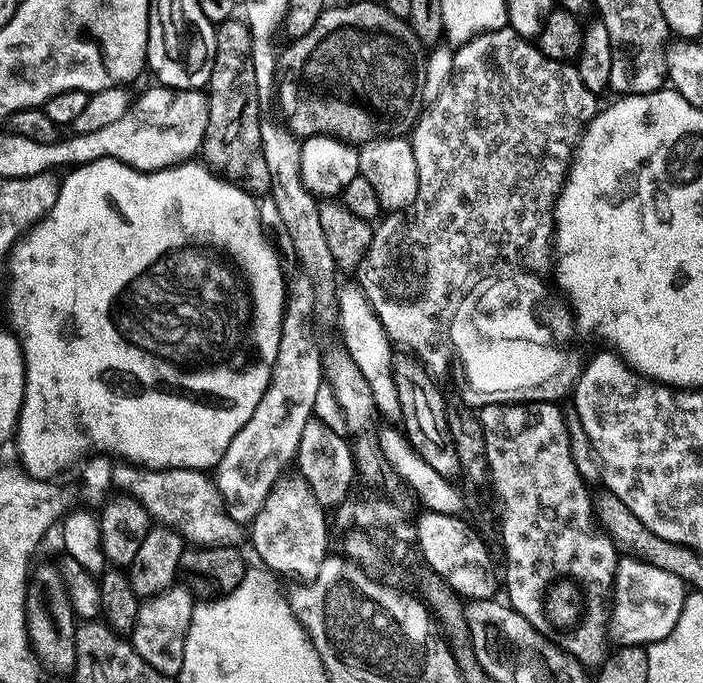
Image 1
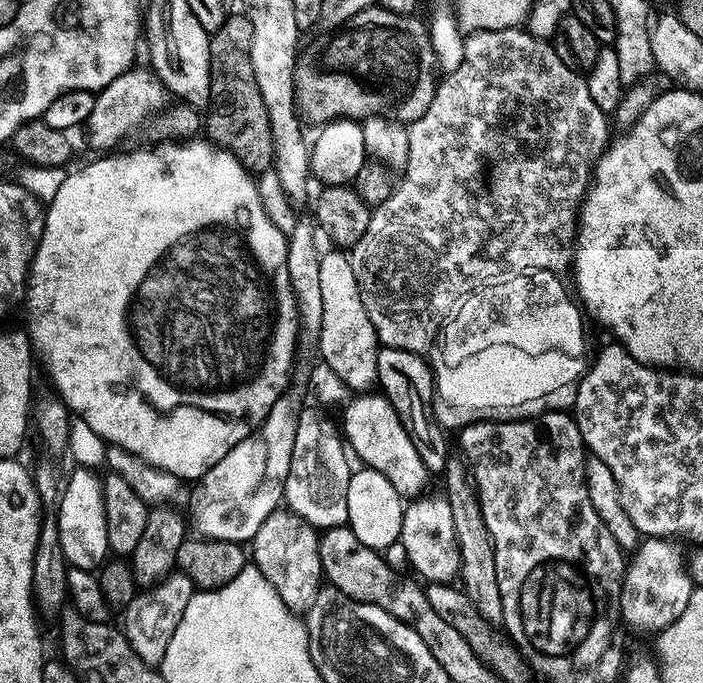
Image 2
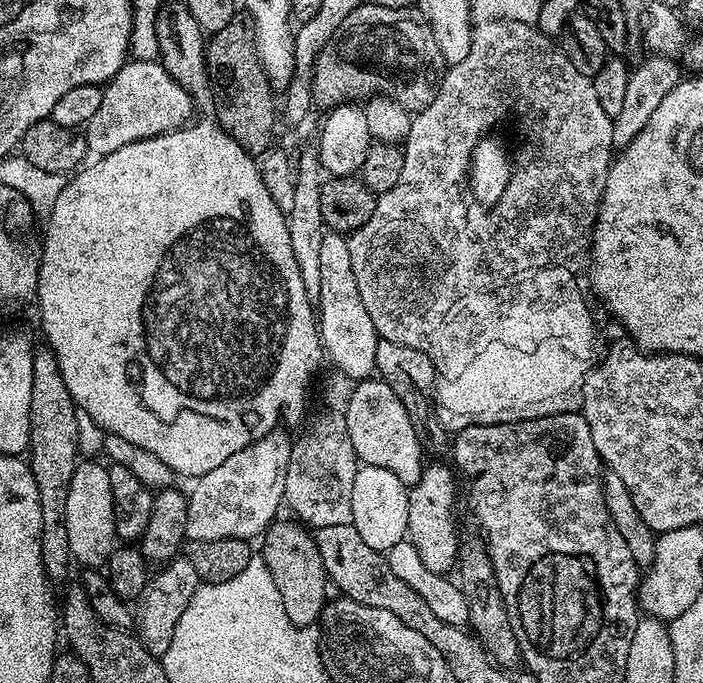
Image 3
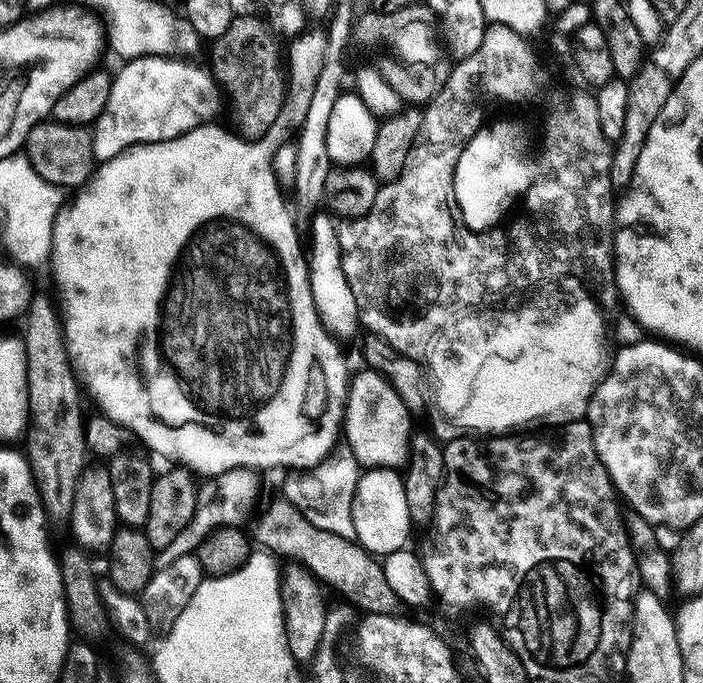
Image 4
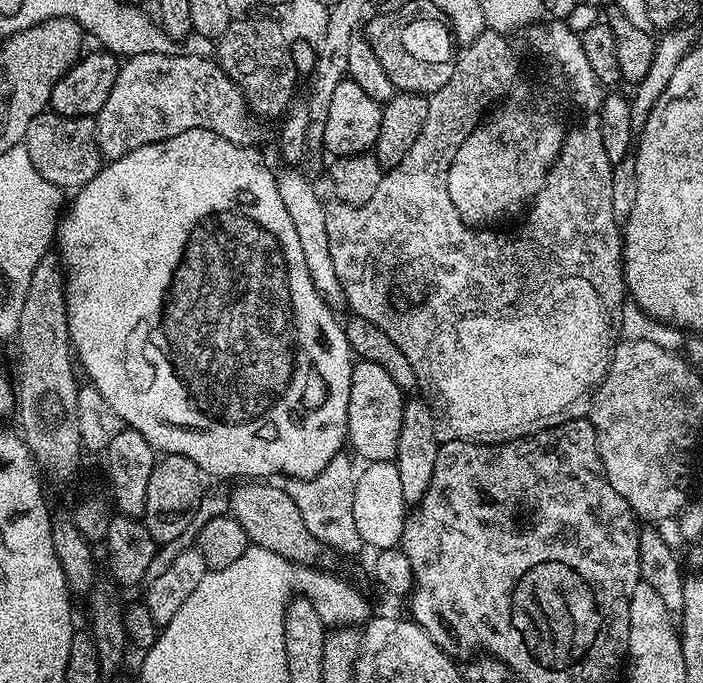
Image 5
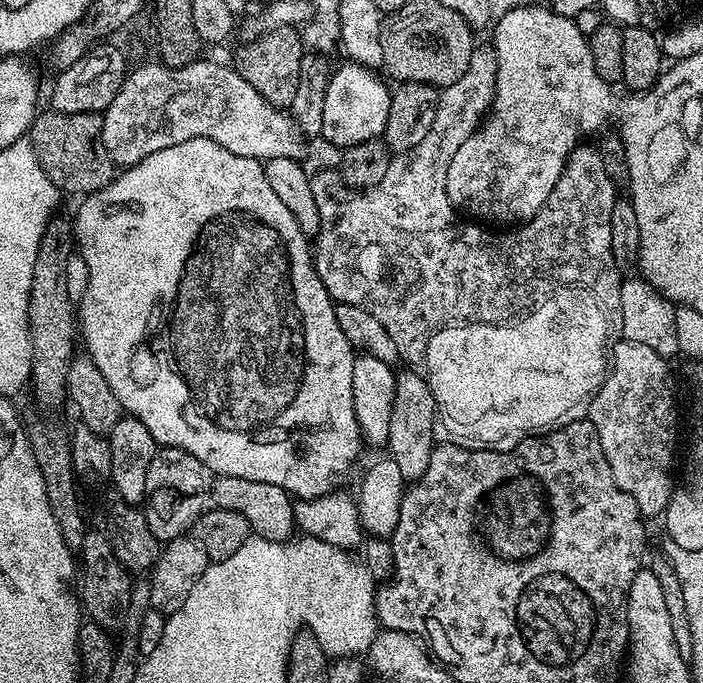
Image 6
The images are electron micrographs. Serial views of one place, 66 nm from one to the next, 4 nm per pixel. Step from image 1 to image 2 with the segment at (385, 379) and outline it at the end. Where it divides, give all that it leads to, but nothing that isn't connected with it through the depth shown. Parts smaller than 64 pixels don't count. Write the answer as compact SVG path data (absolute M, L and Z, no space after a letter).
M332 250L320 257L320 285L322 293L322 330L318 345L319 357L332 367L347 387L354 392L371 391L376 384L377 356L380 351L375 326L363 304L359 284L351 259L343 251Z

